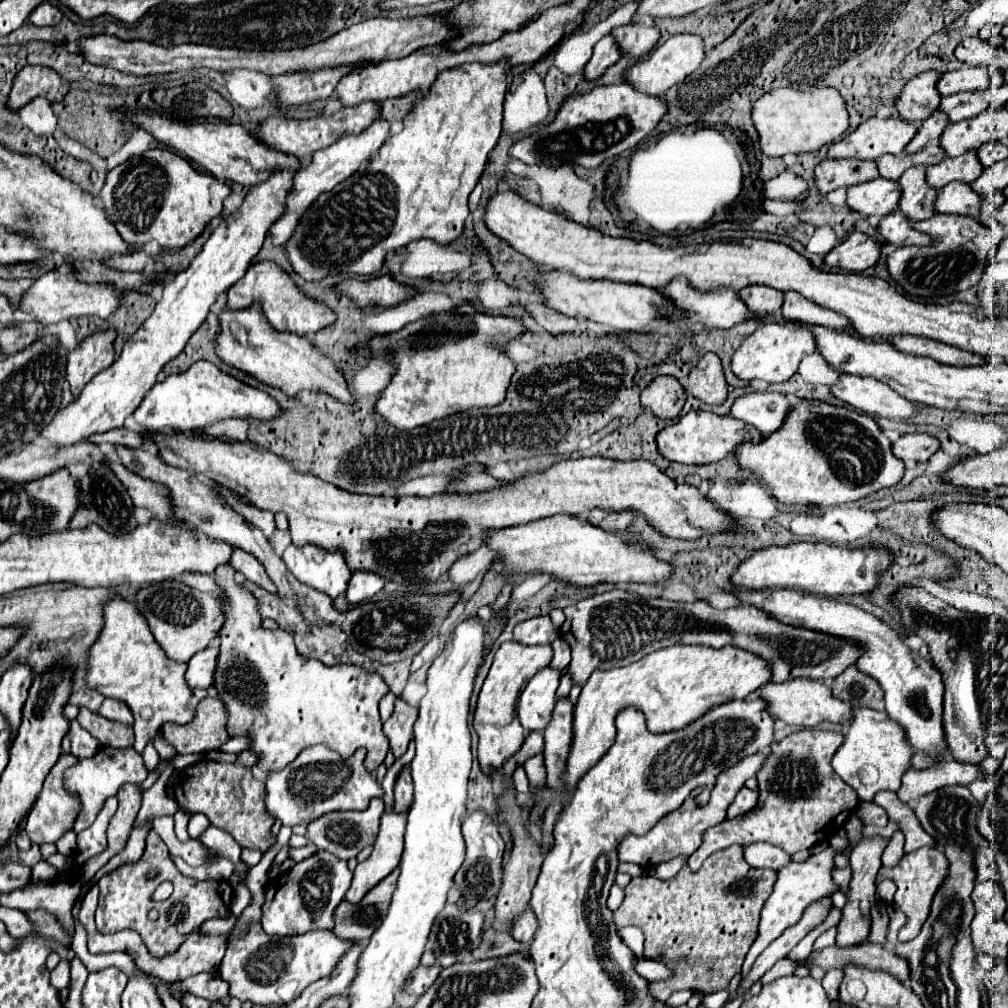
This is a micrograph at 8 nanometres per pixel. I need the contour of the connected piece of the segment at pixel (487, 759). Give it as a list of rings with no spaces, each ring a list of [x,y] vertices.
[[[516,640],[504,642],[496,654],[492,668],[484,680],[484,686],[478,696],[478,706],[474,712],[474,730],[480,738],[478,744],[478,760],[480,768],[484,774],[488,774],[490,768],[500,768],[506,758],[510,758],[518,746],[522,746],[524,738],[524,728],[518,722],[518,712],[516,712],[516,702],[526,686],[526,682],[542,668],[548,666],[552,660],[552,648],[550,646],[526,646]]]

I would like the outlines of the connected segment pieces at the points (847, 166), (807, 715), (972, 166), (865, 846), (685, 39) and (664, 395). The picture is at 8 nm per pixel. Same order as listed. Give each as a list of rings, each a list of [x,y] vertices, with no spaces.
[[[822,160],[816,166],[816,186],[822,194],[838,188],[838,186],[852,186],[860,182],[868,182],[878,178],[878,166],[874,160]]]
[[[792,678],[782,684],[770,680],[766,686],[762,686],[760,698],[766,702],[766,710],[774,718],[780,718],[786,724],[794,724],[794,726],[802,726],[802,728],[814,728],[824,720],[836,722],[836,724],[846,724],[852,714],[852,708],[848,702],[834,698],[830,688],[826,688],[820,680],[812,680],[812,678]]]
[[[966,150],[962,156],[956,158],[944,158],[942,162],[930,166],[926,170],[926,180],[934,188],[942,188],[952,180],[962,180],[962,182],[974,182],[978,174],[982,174],[984,166],[976,154],[976,150]]]
[[[864,836],[850,852],[850,868],[852,868],[852,882],[850,882],[850,892],[848,904],[844,906],[844,916],[838,924],[838,936],[836,944],[838,946],[854,946],[858,942],[866,942],[868,930],[870,930],[870,908],[876,904],[876,874],[882,868],[880,856],[886,848],[890,838],[884,836]]]
[[[676,34],[668,38],[662,46],[654,50],[646,60],[638,62],[628,70],[628,82],[632,82],[636,88],[650,96],[664,96],[664,92],[678,82],[682,82],[686,76],[698,70],[698,66],[704,60],[704,40],[696,34]]]
[[[656,376],[642,390],[642,406],[660,418],[676,418],[686,402],[686,390],[674,376]]]

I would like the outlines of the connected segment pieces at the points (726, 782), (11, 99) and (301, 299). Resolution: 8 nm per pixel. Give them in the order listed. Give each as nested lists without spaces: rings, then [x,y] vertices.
[[[758,752],[758,754],[742,758],[732,768],[726,768],[722,774],[718,774],[716,784],[712,786],[710,802],[706,806],[698,806],[692,798],[688,798],[678,810],[666,814],[666,818],[662,818],[648,834],[644,834],[644,836],[626,836],[618,846],[618,858],[622,862],[634,862],[638,866],[650,866],[652,868],[652,866],[656,866],[660,862],[666,862],[666,860],[670,860],[670,858],[674,858],[678,854],[690,856],[702,844],[702,832],[726,818],[726,810],[728,810],[730,802],[734,800],[734,792],[738,794],[740,788],[746,784],[746,780],[756,776],[762,770],[764,762],[766,762],[766,754]]]
[[[24,66],[14,76],[6,106],[18,110],[38,96],[50,102],[60,102],[66,96],[66,92],[68,88],[62,86],[62,78],[58,76],[56,70],[46,66]]]
[[[274,262],[250,264],[244,278],[240,278],[236,284],[232,284],[226,290],[226,308],[228,310],[244,310],[244,308],[254,306],[256,302],[260,304],[266,320],[278,332],[296,332],[300,336],[306,336],[306,334],[314,334],[334,322],[334,314],[322,302],[316,302],[316,300],[308,298],[306,294],[302,294],[296,288],[296,284],[292,282],[292,278]]]

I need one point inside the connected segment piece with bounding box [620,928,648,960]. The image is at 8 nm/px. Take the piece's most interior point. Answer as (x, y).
(633, 937)

